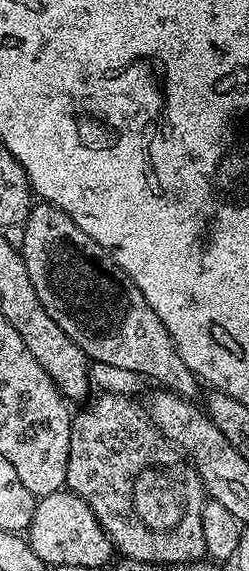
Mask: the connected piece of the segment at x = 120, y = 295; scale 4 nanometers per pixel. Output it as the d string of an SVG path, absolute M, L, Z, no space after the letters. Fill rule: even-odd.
M37 203L22 225L24 238L18 242L21 256L26 262L26 274L30 274L30 282L34 282L34 291L38 293L38 302L46 306L46 314L66 330L66 334L85 352L89 361L118 366L118 370L136 372L142 378L148 376L157 380L161 389L176 392L184 399L195 401L202 389L201 381L182 362L166 326L162 326L162 318L154 314L154 310L146 302L142 290L134 286L130 277L112 260L112 255L86 230L82 230L61 208L52 204Z

